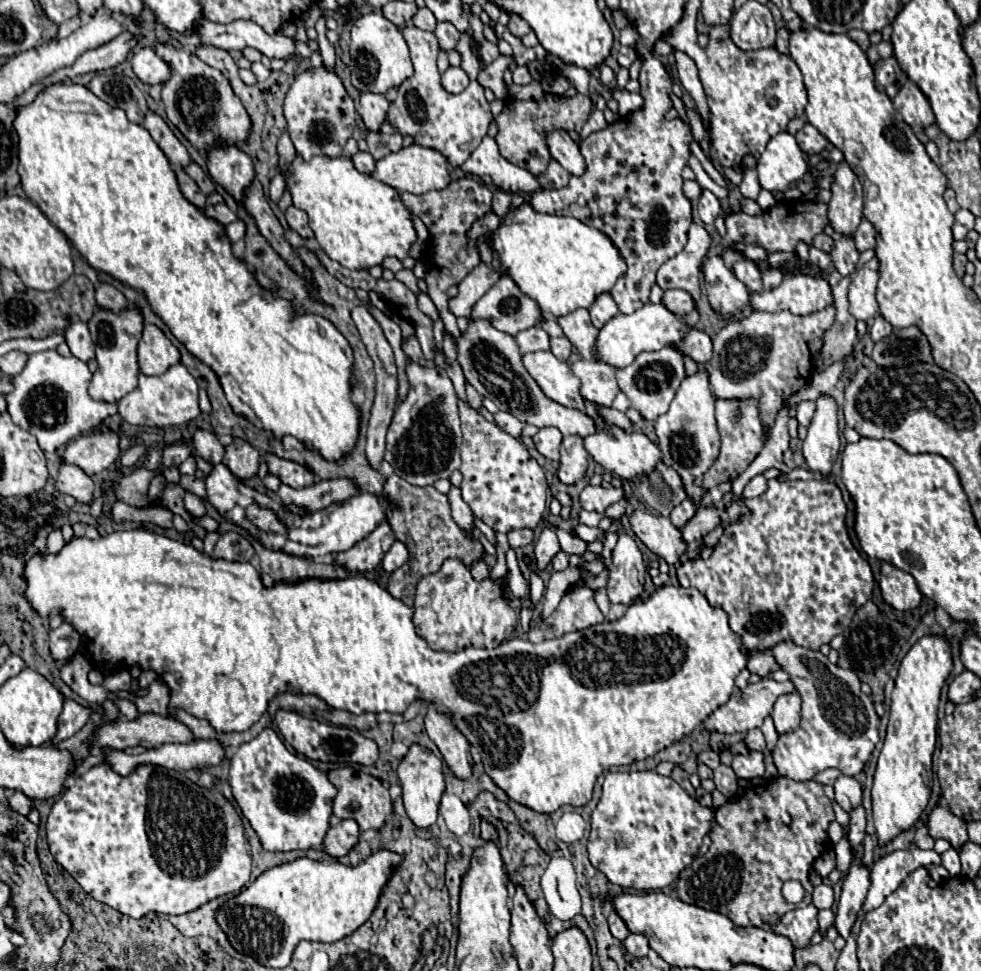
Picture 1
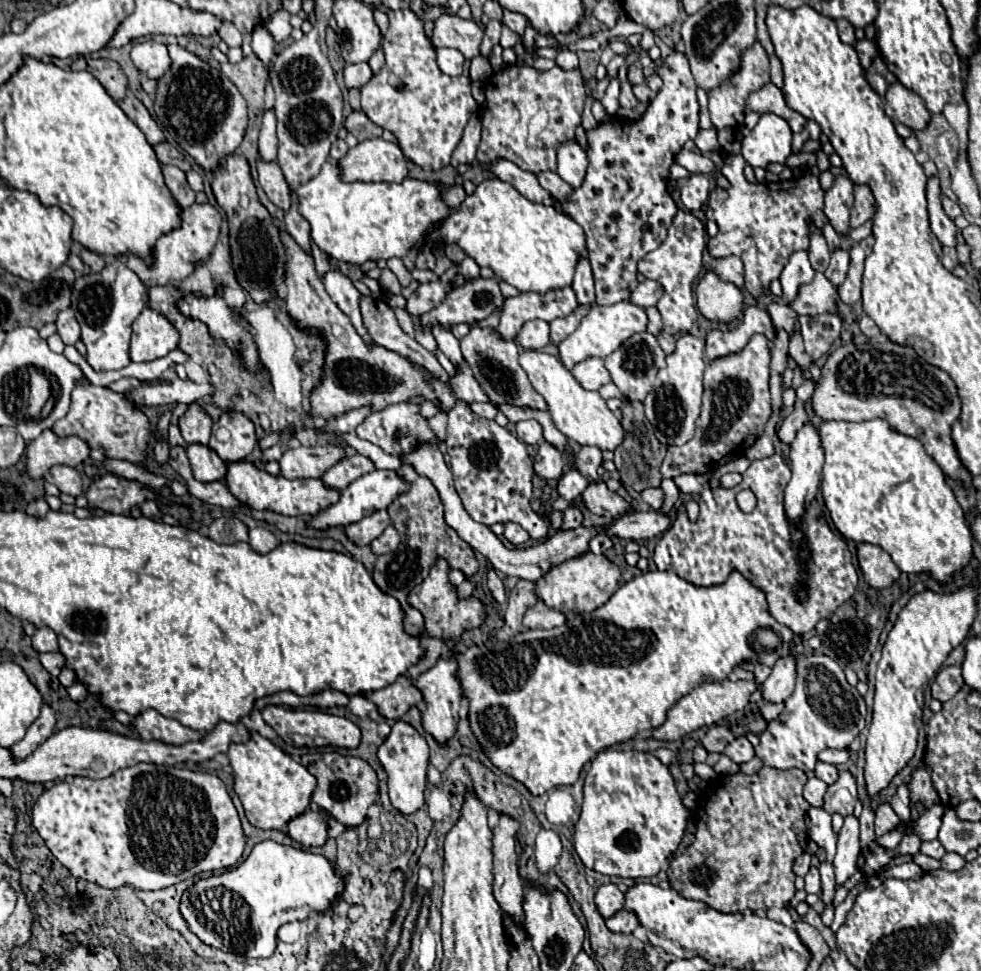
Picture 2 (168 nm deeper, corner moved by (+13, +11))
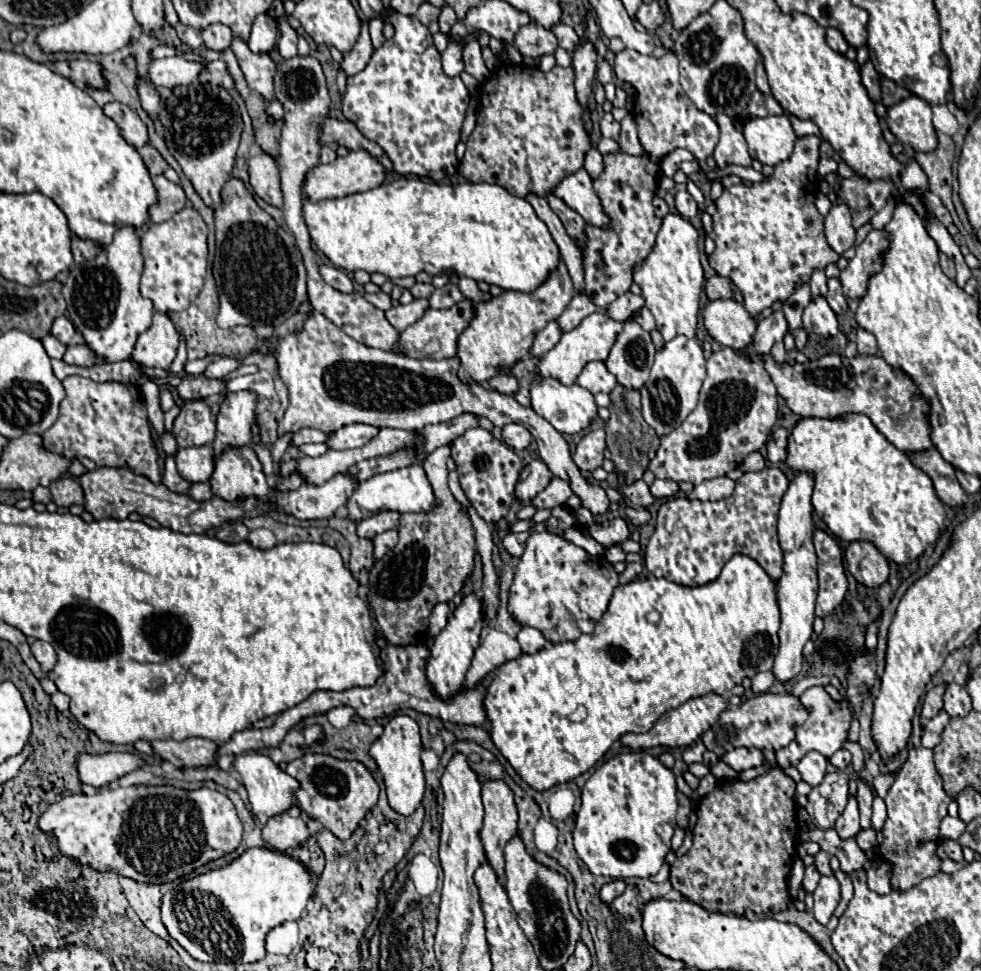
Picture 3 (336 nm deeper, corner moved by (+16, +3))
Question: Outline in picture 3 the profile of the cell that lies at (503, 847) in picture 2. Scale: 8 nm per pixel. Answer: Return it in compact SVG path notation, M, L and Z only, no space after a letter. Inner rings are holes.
M486 780L482 784L484 826L480 838L486 858L498 876L504 876L504 846L518 830L518 812L514 794L504 780Z

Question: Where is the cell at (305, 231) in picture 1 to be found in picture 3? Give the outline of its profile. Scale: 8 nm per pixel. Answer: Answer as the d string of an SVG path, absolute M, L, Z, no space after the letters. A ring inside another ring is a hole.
M256 154L248 160L248 174L252 190L272 206L282 208L280 190L280 170L276 170L276 160L268 154Z

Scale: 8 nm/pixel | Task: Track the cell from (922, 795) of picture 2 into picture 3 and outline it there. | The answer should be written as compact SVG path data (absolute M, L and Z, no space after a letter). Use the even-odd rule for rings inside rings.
M922 746L910 748L906 762L896 772L896 780L884 798L888 818L882 828L884 838L876 850L876 858L886 860L894 870L890 878L892 890L910 890L924 878L940 872L938 868L942 864L942 858L938 858L936 848L940 840L940 820L948 814L946 808L950 800L952 798L946 794L944 782L934 766L934 752Z

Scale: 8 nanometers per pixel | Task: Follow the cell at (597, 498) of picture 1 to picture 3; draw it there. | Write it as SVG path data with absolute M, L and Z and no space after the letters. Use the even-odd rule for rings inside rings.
M552 478L550 484L532 498L534 508L554 508L564 504L572 494L572 488L562 478Z

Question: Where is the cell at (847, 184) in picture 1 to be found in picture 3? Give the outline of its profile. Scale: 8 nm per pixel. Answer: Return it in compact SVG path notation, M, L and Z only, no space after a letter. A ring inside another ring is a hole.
M846 204L832 206L830 214L824 220L824 234L826 234L826 240L828 240L830 248L838 254L842 254L844 250L854 246L856 230L852 226L850 210L848 210Z

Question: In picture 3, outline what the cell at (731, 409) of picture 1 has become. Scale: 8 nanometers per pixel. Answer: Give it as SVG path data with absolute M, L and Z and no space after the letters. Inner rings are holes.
M774 310L768 318L758 322L754 342L748 350L754 354L752 360L746 360L732 348L722 348L708 358L708 376L700 390L696 410L692 410L692 414L688 414L688 418L672 434L660 438L660 448L648 464L656 478L700 484L738 468L750 452L756 452L766 444L776 422L778 394L768 372L764 370L760 354L770 352L772 344L782 340L786 332L788 322L784 312Z

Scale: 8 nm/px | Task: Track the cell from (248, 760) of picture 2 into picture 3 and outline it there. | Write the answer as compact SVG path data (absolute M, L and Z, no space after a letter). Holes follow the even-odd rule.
M248 752L248 754L240 754L234 760L234 768L240 772L242 776L242 784L248 792L250 804L252 804L252 812L256 814L256 818L260 820L260 824L264 826L268 818L286 812L290 806L296 804L294 800L294 790L298 788L298 782L288 776L286 772L282 772L268 756L258 754L258 752Z

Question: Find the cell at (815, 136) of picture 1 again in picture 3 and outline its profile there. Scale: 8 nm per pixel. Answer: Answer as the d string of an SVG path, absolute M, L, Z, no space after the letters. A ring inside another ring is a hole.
M802 136L794 144L794 152L788 160L780 162L774 168L774 174L766 178L764 182L756 184L738 184L724 188L722 196L716 200L716 214L714 218L714 230L712 240L716 242L716 250L710 256L710 266L724 278L732 280L732 284L740 290L744 298L746 310L756 318L764 308L770 308L774 302L786 302L796 290L796 286L802 286L810 280L812 270L820 268L824 270L828 264L838 262L838 254L828 246L824 236L824 216L814 206L816 192L818 192L818 136Z

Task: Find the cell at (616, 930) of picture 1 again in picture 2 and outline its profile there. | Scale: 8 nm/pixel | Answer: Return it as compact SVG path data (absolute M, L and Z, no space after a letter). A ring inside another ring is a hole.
M615 884L601 886L597 890L595 904L603 918L611 918L611 914L617 914L623 908L623 892Z

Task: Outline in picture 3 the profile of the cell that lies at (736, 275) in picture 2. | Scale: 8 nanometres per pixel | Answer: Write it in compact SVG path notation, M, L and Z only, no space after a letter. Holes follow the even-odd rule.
M712 276L706 282L706 296L708 300L720 300L720 298L732 298L734 290L732 290L732 282L728 278L722 276Z

